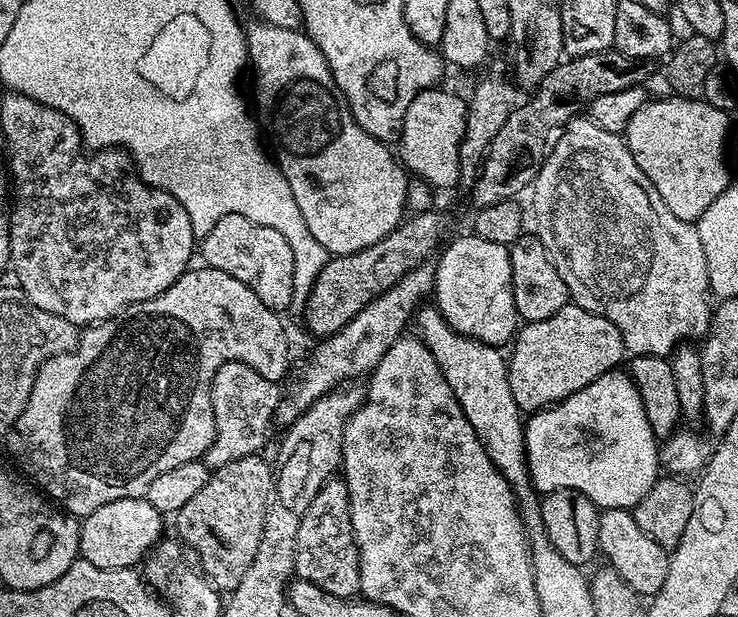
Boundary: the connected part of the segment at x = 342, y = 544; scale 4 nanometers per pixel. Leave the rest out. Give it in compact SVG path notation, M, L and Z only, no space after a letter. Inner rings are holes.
M333 478L325 482L322 490L314 494L314 502L306 506L302 523L298 526L298 538L294 550L295 575L314 582L323 592L355 597L360 590L358 550L350 522L350 502L343 479Z

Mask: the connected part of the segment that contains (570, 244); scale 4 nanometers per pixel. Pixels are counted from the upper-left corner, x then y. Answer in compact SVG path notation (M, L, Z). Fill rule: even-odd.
M590 118L569 120L564 126L562 138L558 138L554 150L546 158L540 171L536 173L536 178L530 185L531 192L532 212L536 215L535 235L540 237L542 246L546 246L546 250L554 262L554 270L558 270L558 274L562 274L562 282L566 282L566 290L571 303L614 322L614 326L618 326L618 334L622 334L625 349L632 356L663 356L668 358L681 344L708 335L713 305L708 304L710 289L708 287L706 256L702 254L702 238L698 234L695 223L682 218L674 218L674 214L670 214L670 210L666 210L666 202L662 202L662 194L658 194L658 190L654 190L654 182L650 182L650 178L646 178L646 174L642 174L642 170L638 170L638 162L634 162L634 154L630 154L627 144L624 143L623 135L610 130L602 130L602 126L598 126Z

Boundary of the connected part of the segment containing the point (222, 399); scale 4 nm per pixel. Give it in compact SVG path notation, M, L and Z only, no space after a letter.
M237 360L218 366L212 379L212 405L216 433L214 442L202 459L209 469L215 470L238 458L257 455L268 440L268 431L274 428L276 407L280 404L281 385L274 380L262 378L258 370Z

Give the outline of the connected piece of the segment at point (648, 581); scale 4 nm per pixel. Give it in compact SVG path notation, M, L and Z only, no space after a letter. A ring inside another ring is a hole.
M605 508L600 513L598 522L599 551L604 552L607 563L626 582L626 586L634 589L641 598L651 598L658 590L662 590L662 582L666 582L669 549L658 546L638 522L634 522L631 511L627 508Z

